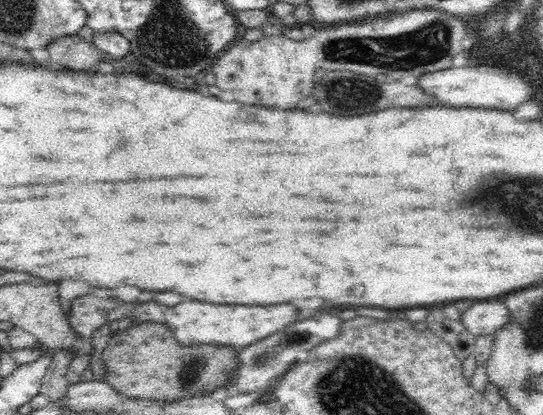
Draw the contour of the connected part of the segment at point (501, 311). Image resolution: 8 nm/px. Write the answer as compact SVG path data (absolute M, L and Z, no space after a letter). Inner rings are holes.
M499 300L473 302L460 319L463 326L473 335L494 334L509 320L509 311Z

